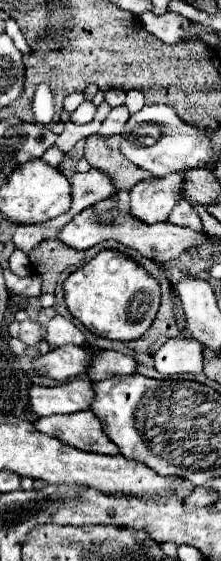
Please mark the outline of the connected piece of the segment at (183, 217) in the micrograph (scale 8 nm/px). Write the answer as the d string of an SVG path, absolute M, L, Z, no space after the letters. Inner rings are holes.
M185 198L177 204L177 208L173 208L173 212L169 214L167 220L173 222L173 224L179 224L179 226L185 226L185 228L203 230L203 228L201 228L201 216L197 216L195 208L193 208L191 202L185 200Z

